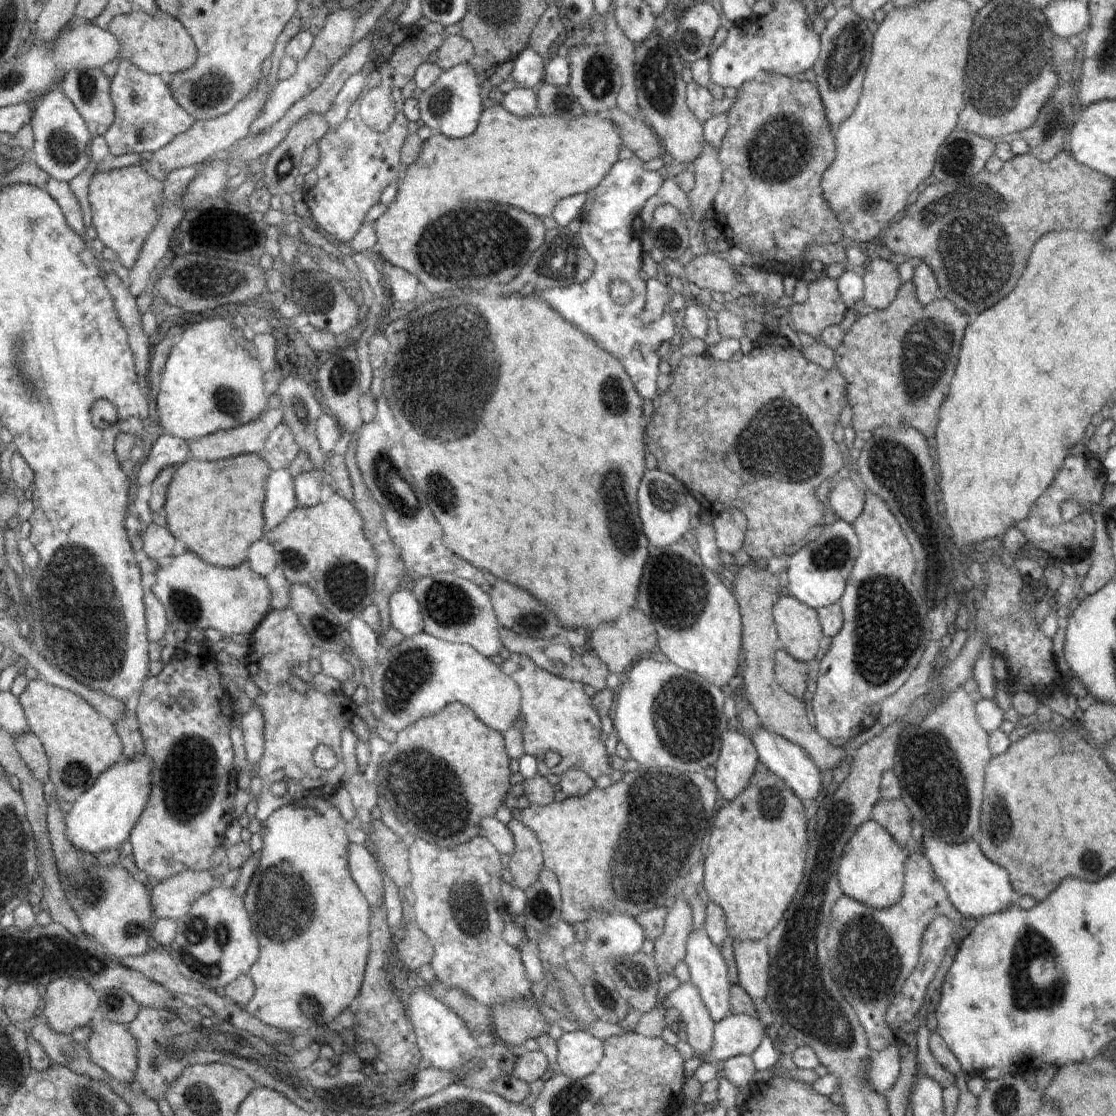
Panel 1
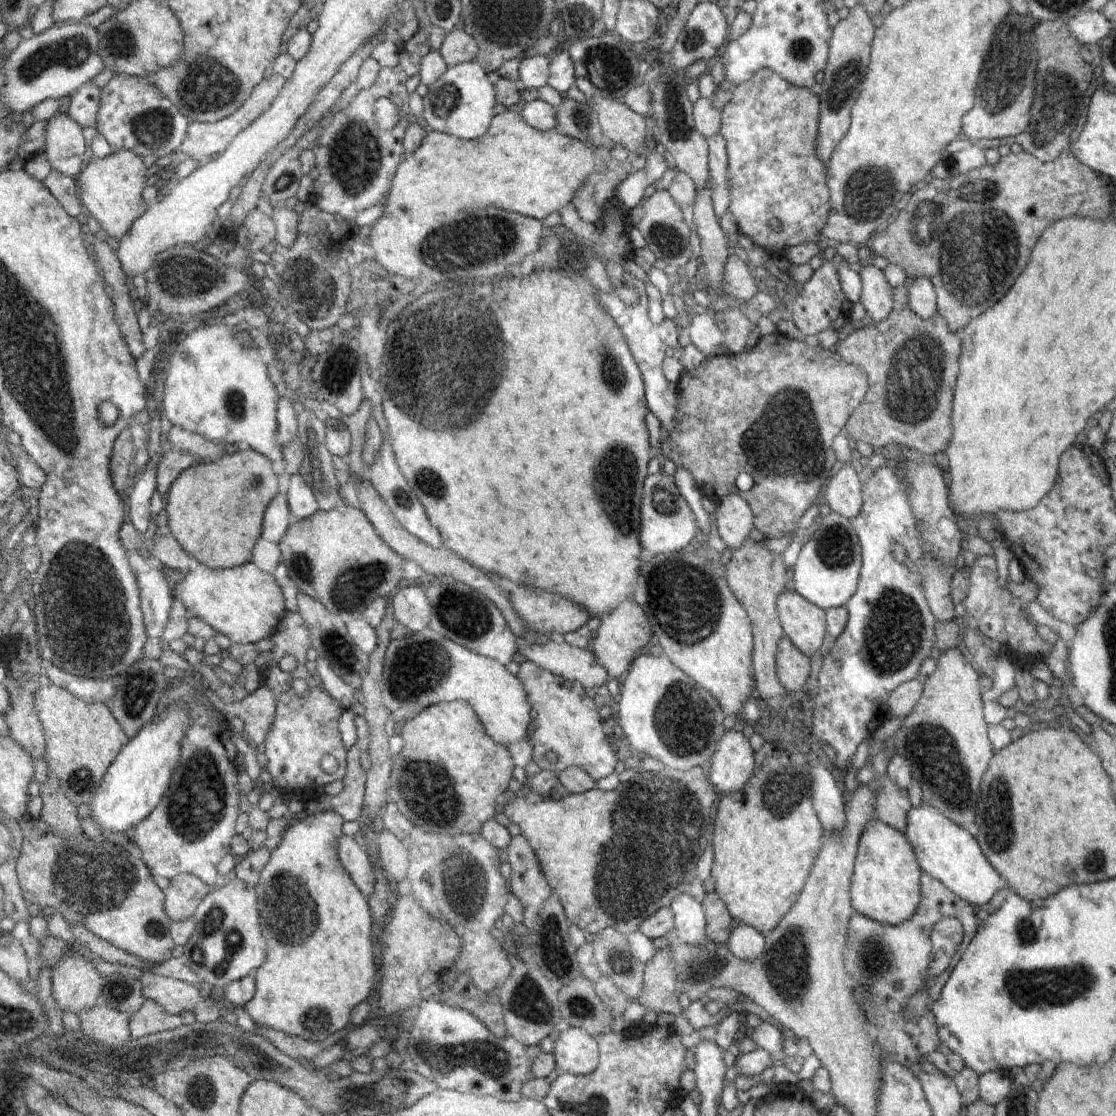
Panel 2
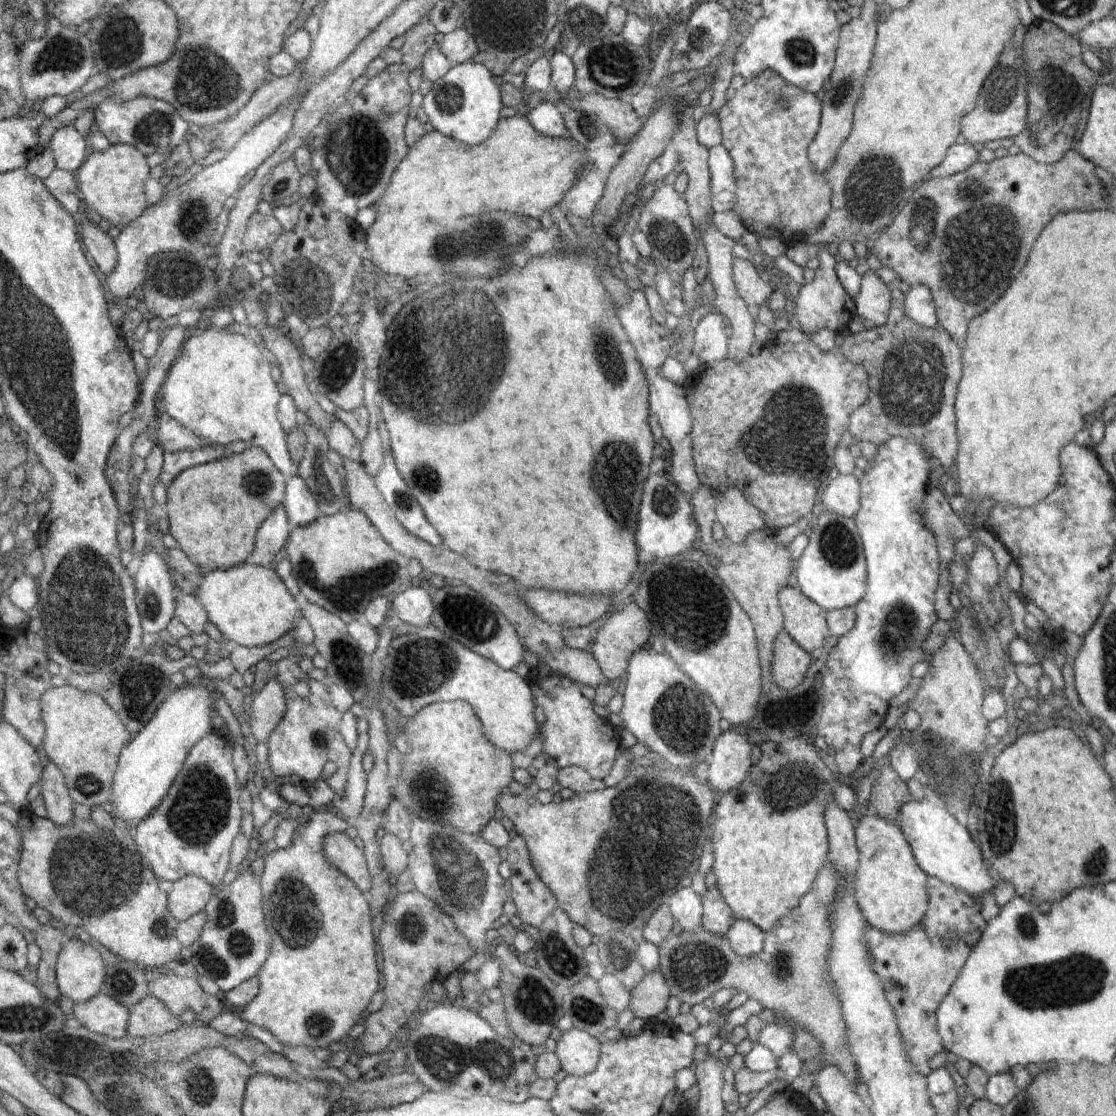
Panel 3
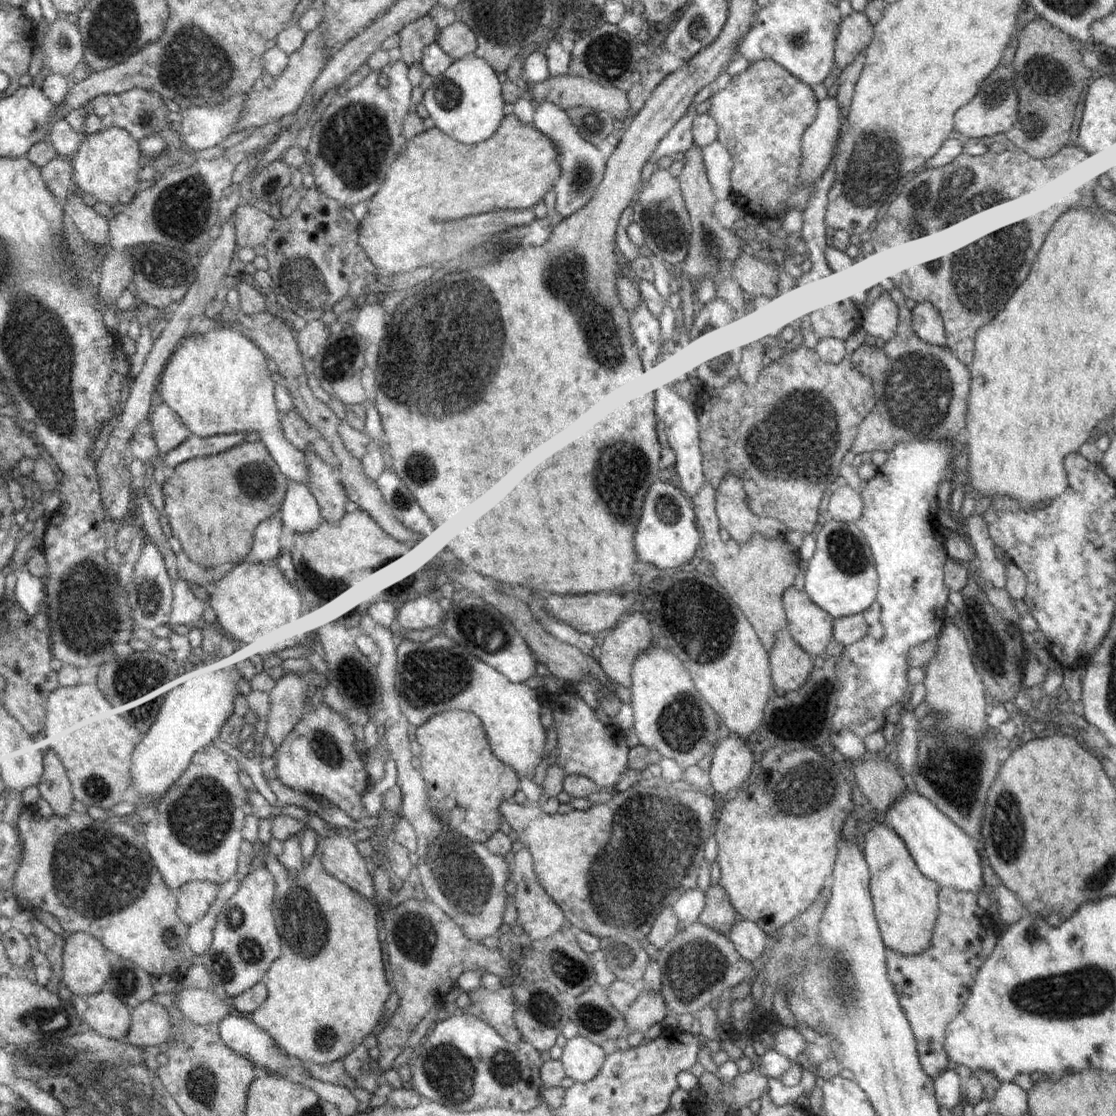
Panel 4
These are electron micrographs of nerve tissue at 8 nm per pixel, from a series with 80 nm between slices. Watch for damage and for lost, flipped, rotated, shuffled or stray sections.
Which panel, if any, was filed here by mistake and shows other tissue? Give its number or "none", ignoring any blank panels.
none

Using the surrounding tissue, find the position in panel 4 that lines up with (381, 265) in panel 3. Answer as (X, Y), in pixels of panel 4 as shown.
(379, 262)

